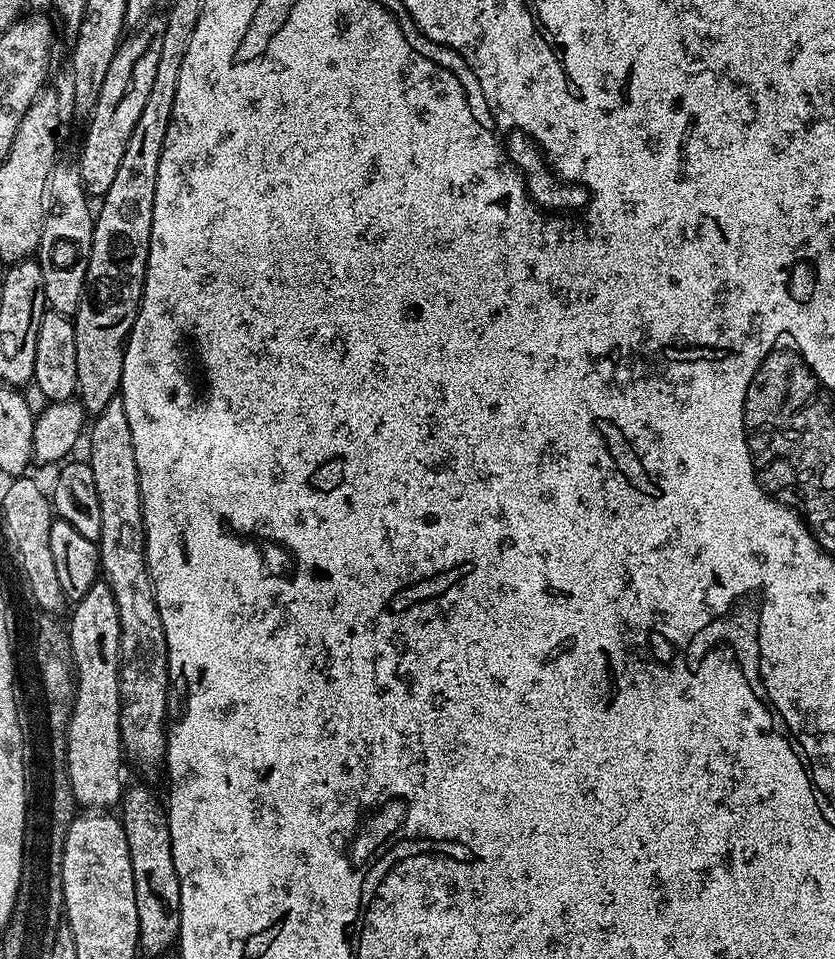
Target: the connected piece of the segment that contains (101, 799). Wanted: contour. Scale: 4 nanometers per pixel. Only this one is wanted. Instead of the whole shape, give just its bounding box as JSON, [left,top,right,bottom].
[67,582,126,810]

